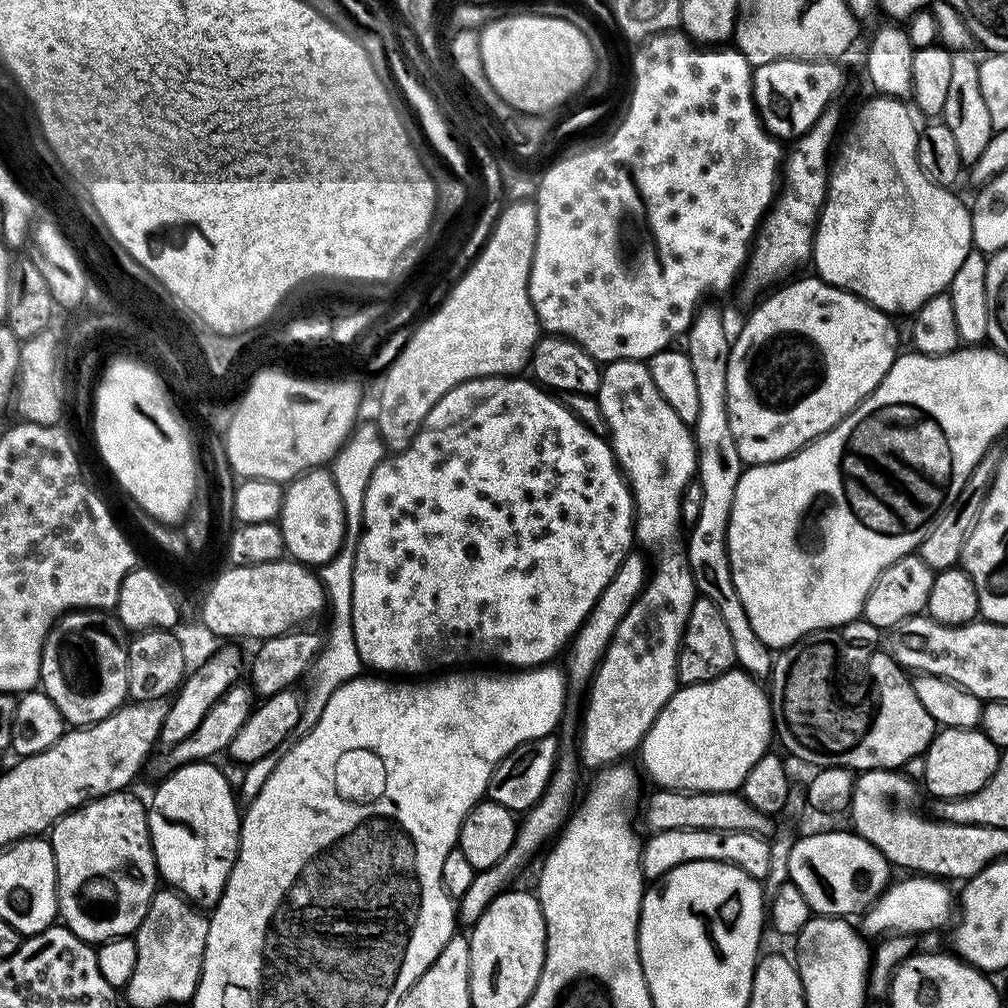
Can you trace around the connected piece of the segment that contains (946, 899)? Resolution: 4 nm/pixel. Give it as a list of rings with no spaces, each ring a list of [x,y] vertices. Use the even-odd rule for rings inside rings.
[[[923,874],[909,875],[909,880],[900,880],[884,889],[880,899],[863,913],[863,931],[869,937],[885,934],[915,934],[914,932],[932,932],[935,928],[944,928],[952,920],[952,892],[945,881]]]

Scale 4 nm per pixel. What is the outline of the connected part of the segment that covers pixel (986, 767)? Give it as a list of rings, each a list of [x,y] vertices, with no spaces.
[[[979,727],[974,728],[940,728],[937,731],[936,736],[930,742],[930,746],[928,747],[928,751],[924,753],[922,757],[922,763],[924,763],[924,784],[923,787],[926,789],[928,787],[928,792],[932,796],[940,796],[939,799],[941,801],[945,800],[956,800],[959,796],[969,796],[970,794],[974,794],[978,790],[982,790],[982,786],[986,786],[986,782],[992,775],[994,774],[994,770],[1000,764],[1000,754],[1001,749],[996,748],[994,746],[994,742],[990,742],[990,738],[986,738],[986,734]]]

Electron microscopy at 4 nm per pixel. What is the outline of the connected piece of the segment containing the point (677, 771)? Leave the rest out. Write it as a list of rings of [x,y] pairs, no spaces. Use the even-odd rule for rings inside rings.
[[[723,672],[718,678],[701,684],[685,684],[666,702],[658,718],[644,735],[638,749],[639,767],[643,775],[656,783],[660,790],[674,792],[734,792],[743,785],[746,774],[769,751],[768,743],[774,740],[772,702],[767,691],[760,689],[761,681],[747,672]]]

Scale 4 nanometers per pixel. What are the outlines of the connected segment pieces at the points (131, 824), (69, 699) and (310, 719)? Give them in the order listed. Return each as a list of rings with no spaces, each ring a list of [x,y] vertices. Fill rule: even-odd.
[[[127,791],[111,792],[108,796],[89,800],[82,807],[62,817],[50,829],[50,843],[56,859],[56,902],[59,919],[63,927],[93,946],[136,934],[132,932],[138,931],[140,923],[149,919],[150,909],[153,907],[152,899],[156,896],[158,873],[156,855],[152,849],[152,835],[148,829],[148,808],[145,801],[143,804],[128,795]]]
[[[81,608],[56,621],[42,650],[40,684],[54,706],[58,706],[65,725],[97,724],[124,707],[130,696],[129,643],[124,625],[108,610]]]
[[[349,544],[346,548],[346,554],[342,558],[332,560],[325,564],[319,571],[319,578],[324,586],[327,597],[329,598],[332,610],[332,622],[330,630],[326,632],[326,639],[323,641],[320,649],[320,655],[314,661],[314,671],[312,676],[312,689],[303,697],[303,708],[301,717],[298,718],[297,725],[294,726],[291,735],[299,738],[305,736],[310,730],[314,730],[314,726],[318,722],[318,718],[322,718],[322,710],[326,706],[326,702],[334,694],[334,690],[338,690],[348,680],[357,679],[361,675],[362,665],[360,655],[358,654],[358,646],[354,642],[354,630],[352,624],[352,580],[353,580],[353,548]]]

